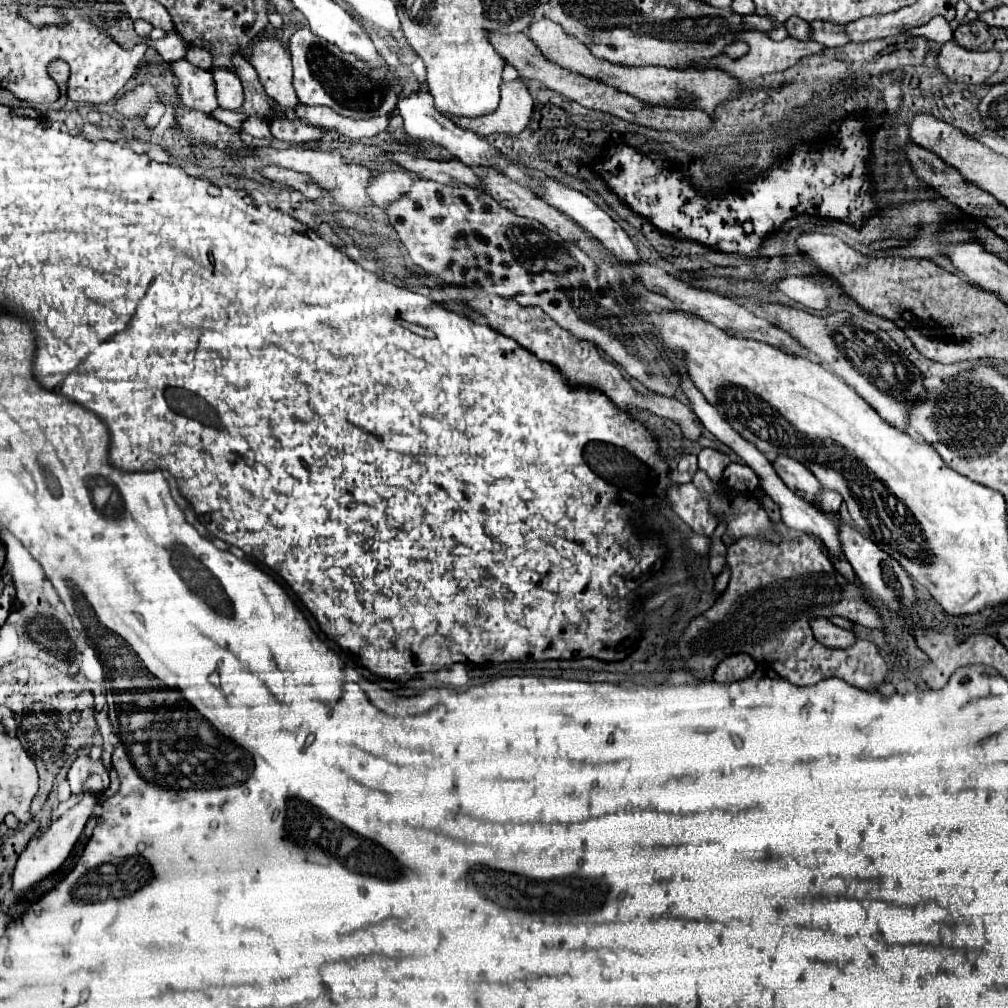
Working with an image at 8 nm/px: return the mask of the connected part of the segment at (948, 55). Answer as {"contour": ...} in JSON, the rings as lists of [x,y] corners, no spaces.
{"contour":[[[954,40],[940,46],[936,52],[936,66],[954,82],[982,84],[1000,66],[1000,52],[974,52],[960,48]]]}

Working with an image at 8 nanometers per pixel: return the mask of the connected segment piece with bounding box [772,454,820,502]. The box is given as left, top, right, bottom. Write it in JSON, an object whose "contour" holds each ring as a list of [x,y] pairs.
{"contour":[[[780,454],[780,456],[776,456],[772,466],[788,488],[794,488],[794,492],[800,498],[814,502],[816,494],[820,492],[820,482],[818,482],[818,478],[814,478],[814,474],[802,462],[798,462],[786,454]]]}

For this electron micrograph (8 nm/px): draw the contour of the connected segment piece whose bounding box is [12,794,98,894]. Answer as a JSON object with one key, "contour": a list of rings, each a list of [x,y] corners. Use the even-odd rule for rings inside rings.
{"contour":[[[78,794],[78,796],[70,796],[66,802],[62,802],[56,808],[56,816],[52,816],[50,822],[40,830],[40,834],[36,834],[28,842],[28,846],[24,848],[24,852],[18,858],[18,864],[16,864],[16,870],[12,876],[12,886],[14,886],[16,894],[22,894],[28,888],[36,886],[38,882],[42,882],[44,878],[54,874],[64,864],[64,860],[70,856],[78,836],[82,834],[82,828],[84,828],[86,820],[90,818],[92,808],[96,806],[96,800],[98,800],[98,796]]]}

